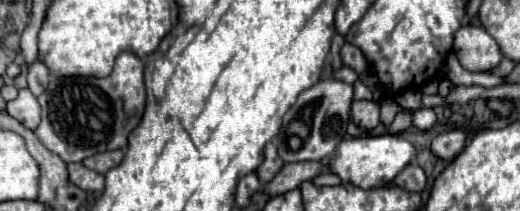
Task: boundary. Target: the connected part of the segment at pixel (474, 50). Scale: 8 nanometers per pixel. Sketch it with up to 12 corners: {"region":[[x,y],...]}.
{"region":[[477,26],[455,32],[453,52],[469,72],[503,60],[497,42]]}

